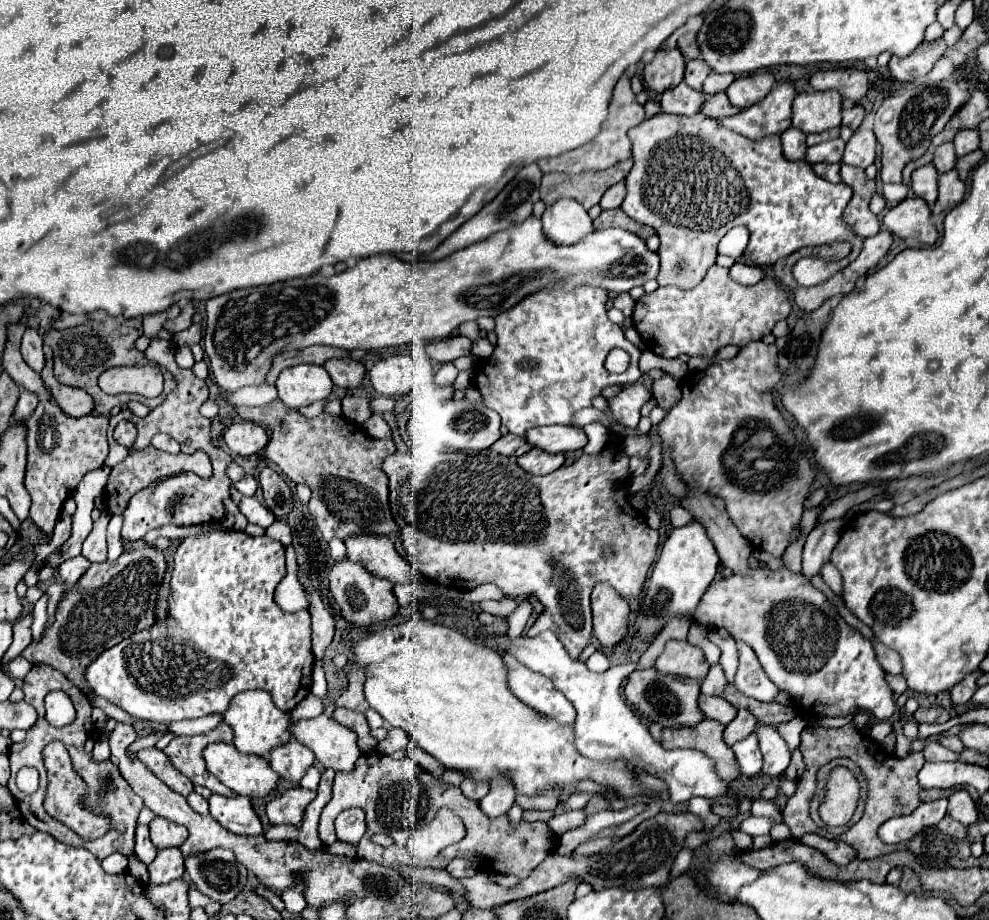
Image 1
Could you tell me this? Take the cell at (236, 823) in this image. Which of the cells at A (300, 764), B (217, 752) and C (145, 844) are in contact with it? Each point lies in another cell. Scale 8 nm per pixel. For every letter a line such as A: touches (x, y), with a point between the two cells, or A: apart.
A: apart
B: touches (245, 795)
C: apart

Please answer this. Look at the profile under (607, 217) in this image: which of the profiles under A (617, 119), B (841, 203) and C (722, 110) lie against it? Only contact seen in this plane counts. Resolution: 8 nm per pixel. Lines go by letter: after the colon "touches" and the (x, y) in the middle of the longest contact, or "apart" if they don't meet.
A: apart
B: touches (638, 221)
C: apart

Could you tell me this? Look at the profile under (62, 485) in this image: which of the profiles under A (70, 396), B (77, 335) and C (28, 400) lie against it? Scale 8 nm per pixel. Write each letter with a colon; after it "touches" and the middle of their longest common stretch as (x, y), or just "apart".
A: touches (67, 413)
B: touches (101, 414)
C: touches (33, 411)

